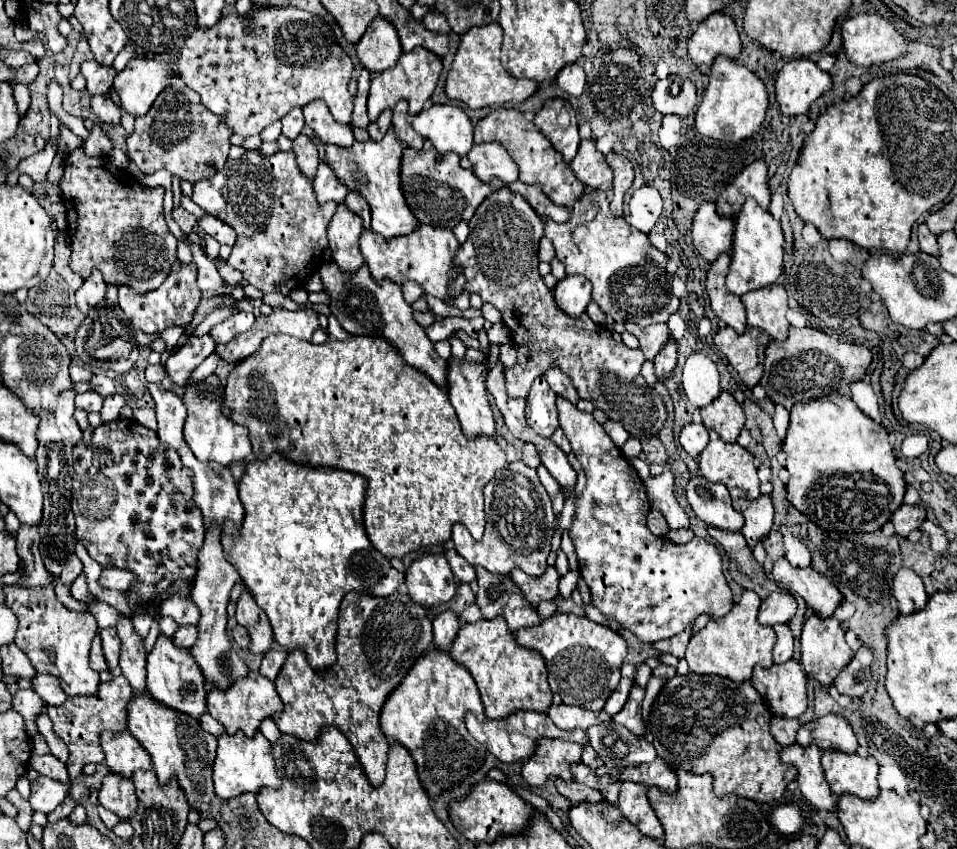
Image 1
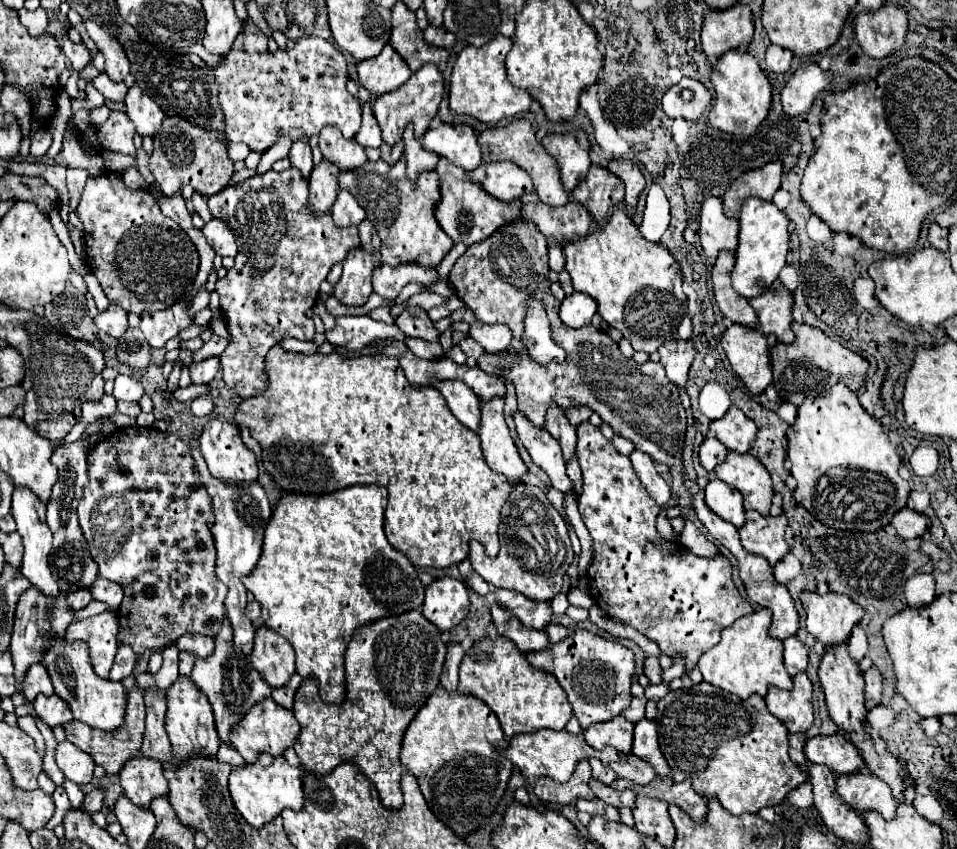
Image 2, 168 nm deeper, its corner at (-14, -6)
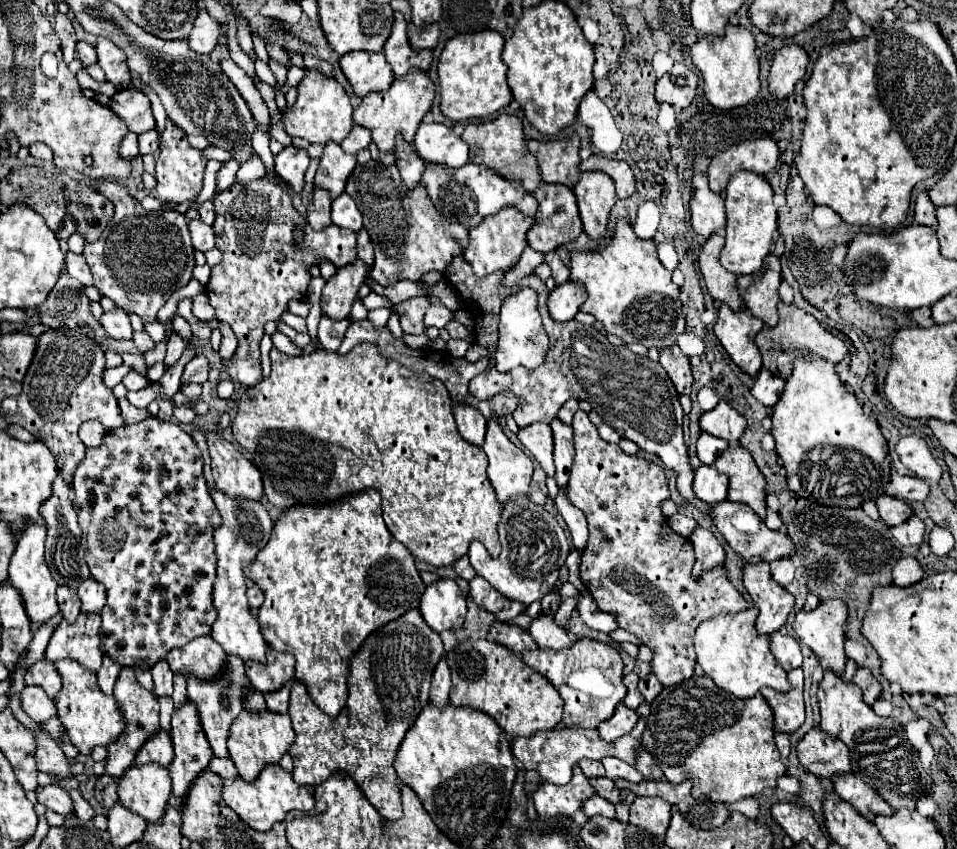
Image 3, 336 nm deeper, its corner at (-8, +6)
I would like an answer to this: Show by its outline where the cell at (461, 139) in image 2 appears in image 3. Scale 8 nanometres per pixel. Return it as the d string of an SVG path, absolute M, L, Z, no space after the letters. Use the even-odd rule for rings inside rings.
M422 122L416 132L414 146L416 146L416 152L426 162L440 162L452 168L464 166L468 162L466 142L454 134L452 126L446 126L446 124Z

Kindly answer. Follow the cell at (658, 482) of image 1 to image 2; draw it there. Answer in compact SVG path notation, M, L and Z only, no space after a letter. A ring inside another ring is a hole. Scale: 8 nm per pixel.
M686 520L686 526L680 534L680 540L682 544L696 556L702 556L702 558L716 558L720 554L720 550L716 548L716 544L712 544L698 528L694 522Z

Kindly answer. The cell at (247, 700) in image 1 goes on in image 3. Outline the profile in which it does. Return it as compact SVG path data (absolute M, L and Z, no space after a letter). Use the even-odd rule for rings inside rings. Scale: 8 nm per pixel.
M268 708L262 710L262 714L246 714L246 710L242 710L230 728L230 736L228 736L230 758L234 760L238 774L250 782L260 774L260 770L266 764L280 762L282 754L288 752L290 744L294 742L294 736L296 734L294 734L294 728L292 728L288 714L270 712Z

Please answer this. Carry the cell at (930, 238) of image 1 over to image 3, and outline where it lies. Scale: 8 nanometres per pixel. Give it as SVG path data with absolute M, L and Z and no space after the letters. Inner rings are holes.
M920 192L918 198L916 198L916 206L914 206L914 220L916 224L922 224L922 226L930 226L930 228L936 228L936 208L934 204L930 202L928 194L926 192Z

